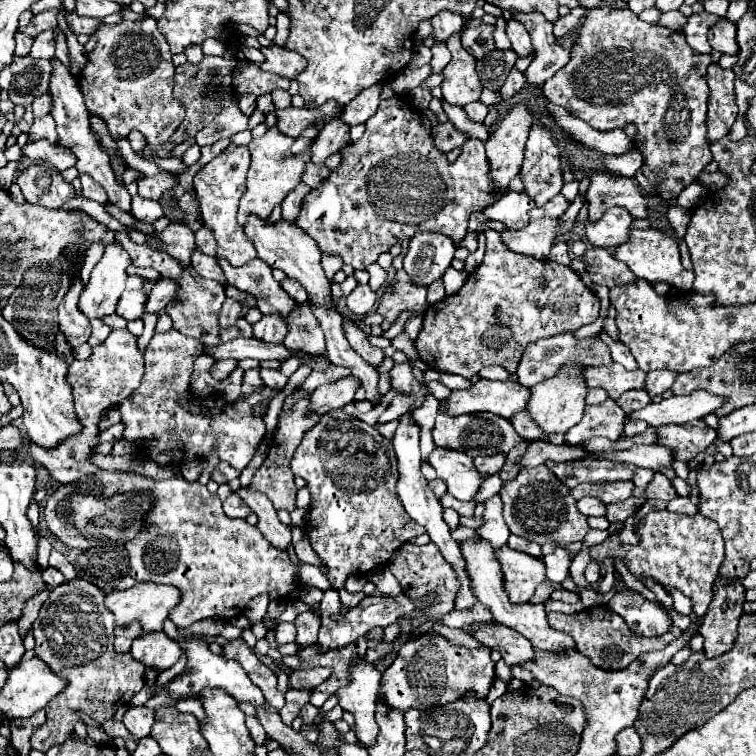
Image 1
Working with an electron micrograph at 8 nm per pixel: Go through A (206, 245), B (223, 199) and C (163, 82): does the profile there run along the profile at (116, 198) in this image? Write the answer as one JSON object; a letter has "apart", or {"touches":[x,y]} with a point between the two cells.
{"A":"apart","B":"apart","C":{"touches":[83,96]}}

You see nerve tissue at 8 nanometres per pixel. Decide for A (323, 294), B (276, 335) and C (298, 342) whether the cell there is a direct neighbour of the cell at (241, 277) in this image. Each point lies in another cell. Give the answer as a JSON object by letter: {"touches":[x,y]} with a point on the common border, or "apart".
{"A":{"touches":[265,262]},"B":{"touches":[276,313]},"C":{"touches":[290,311]}}

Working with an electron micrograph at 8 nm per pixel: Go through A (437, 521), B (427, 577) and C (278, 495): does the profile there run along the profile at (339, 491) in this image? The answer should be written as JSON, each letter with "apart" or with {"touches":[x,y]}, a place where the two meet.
{"A":{"touches":[402,503]},"B":{"touches":[397,550]},"C":{"touches":[301,440]}}

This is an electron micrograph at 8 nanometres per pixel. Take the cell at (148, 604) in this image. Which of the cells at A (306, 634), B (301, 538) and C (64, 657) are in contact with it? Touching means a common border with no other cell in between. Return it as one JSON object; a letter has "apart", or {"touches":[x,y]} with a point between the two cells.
{"A":"apart","B":"apart","C":{"touches":[109,609]}}

